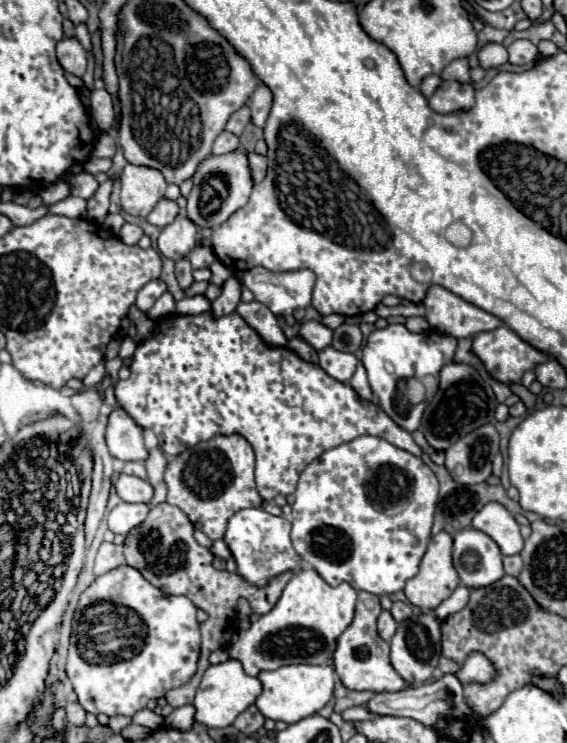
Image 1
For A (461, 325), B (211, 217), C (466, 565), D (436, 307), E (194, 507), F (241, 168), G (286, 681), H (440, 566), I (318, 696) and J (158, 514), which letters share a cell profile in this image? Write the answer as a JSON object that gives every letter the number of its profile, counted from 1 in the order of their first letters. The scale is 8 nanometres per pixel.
{"A":1,"B":2,"C":3,"D":1,"E":4,"F":2,"G":5,"H":6,"I":5,"J":7}

